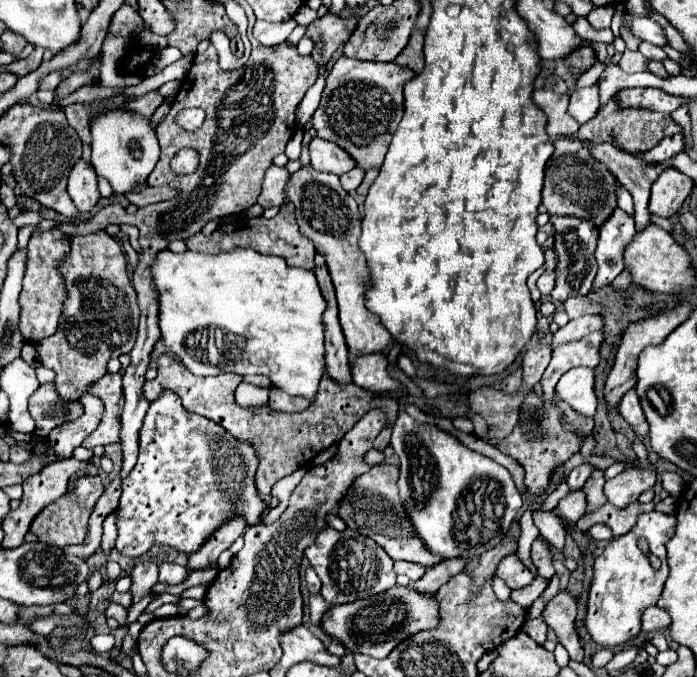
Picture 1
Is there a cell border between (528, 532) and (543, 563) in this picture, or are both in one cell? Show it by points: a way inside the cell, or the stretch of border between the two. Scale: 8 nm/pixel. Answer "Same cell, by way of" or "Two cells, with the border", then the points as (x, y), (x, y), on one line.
Two cells, with the border (537, 574), (537, 567), (532, 563), (531, 560), (531, 546), (532, 543), (539, 536)

